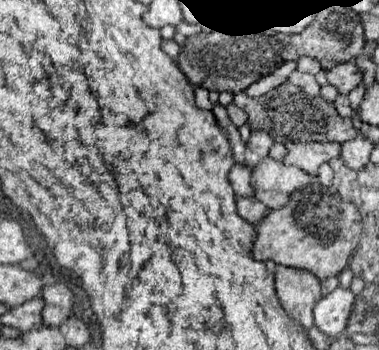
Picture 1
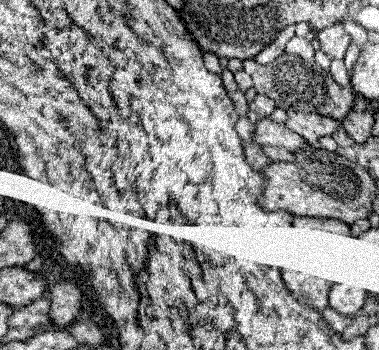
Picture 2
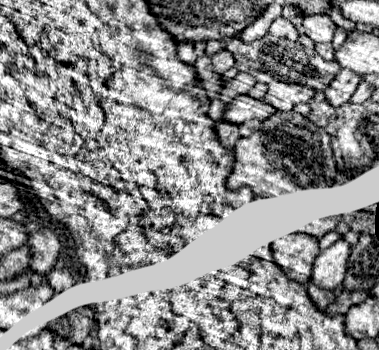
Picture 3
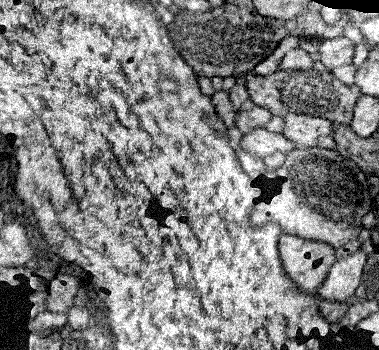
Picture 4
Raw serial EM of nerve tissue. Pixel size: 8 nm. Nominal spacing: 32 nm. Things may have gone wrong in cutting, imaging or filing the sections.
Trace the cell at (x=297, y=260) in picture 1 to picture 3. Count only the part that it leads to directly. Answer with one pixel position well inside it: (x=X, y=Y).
(x=253, y=167)

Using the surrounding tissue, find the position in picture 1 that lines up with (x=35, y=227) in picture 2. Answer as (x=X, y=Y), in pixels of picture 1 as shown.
(x=25, y=229)

